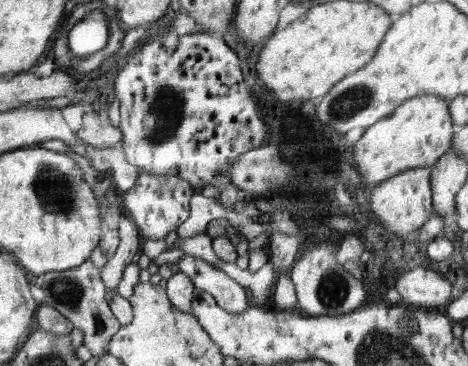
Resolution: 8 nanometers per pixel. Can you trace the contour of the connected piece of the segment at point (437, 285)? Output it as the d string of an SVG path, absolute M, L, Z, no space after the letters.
M415 266L399 273L393 288L401 301L417 307L445 305L451 297L451 285L439 277L440 267Z

